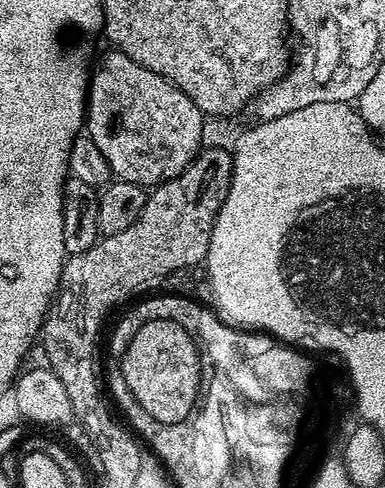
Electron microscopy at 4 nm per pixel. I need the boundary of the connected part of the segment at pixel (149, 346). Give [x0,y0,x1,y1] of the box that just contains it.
[118,318,202,424]

